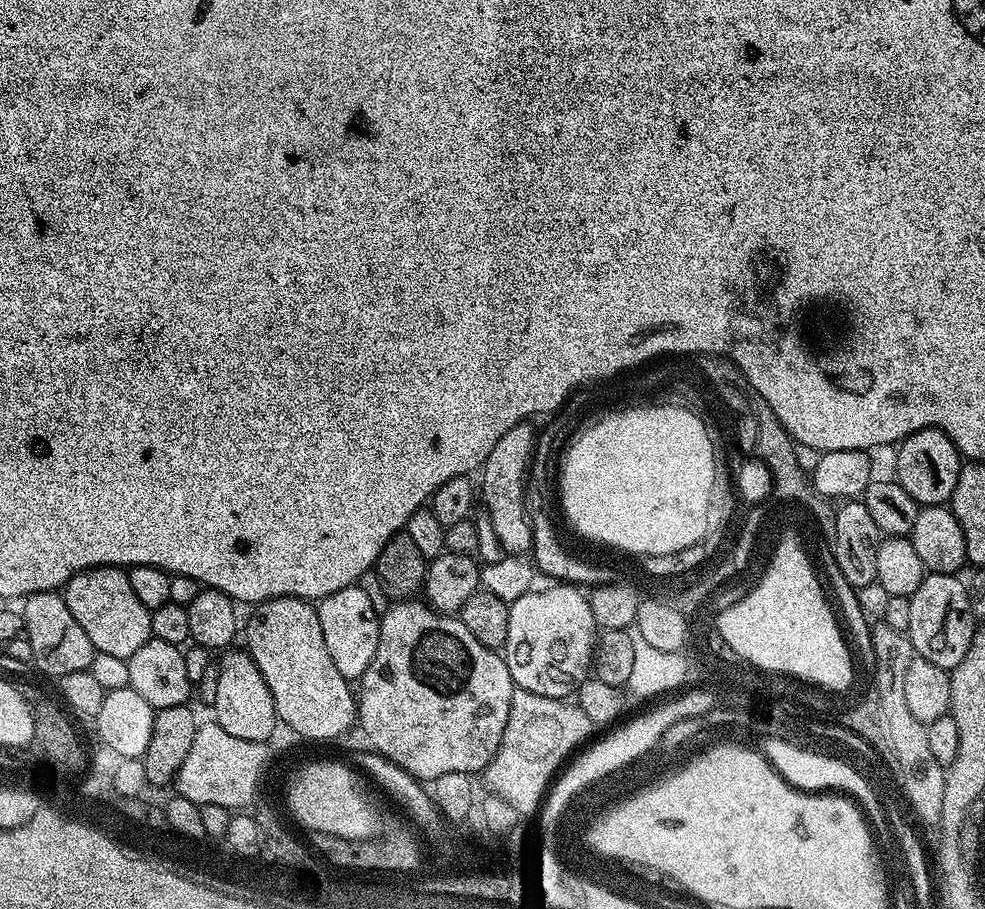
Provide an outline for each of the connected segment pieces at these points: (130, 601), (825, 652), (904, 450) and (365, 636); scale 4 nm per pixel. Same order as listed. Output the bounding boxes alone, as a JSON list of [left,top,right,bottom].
[[62,568,153,660],[714,534,854,683],[894,428,962,506],[316,583,381,682]]

